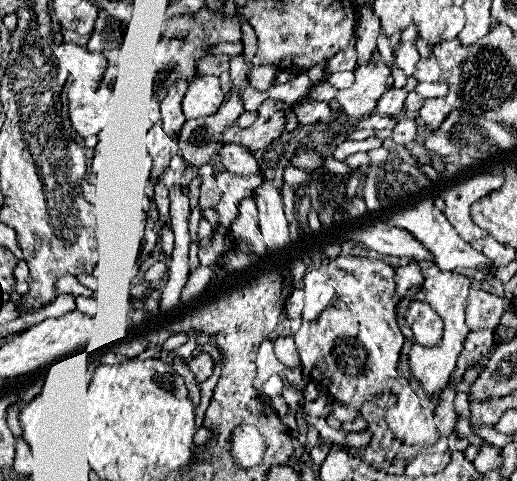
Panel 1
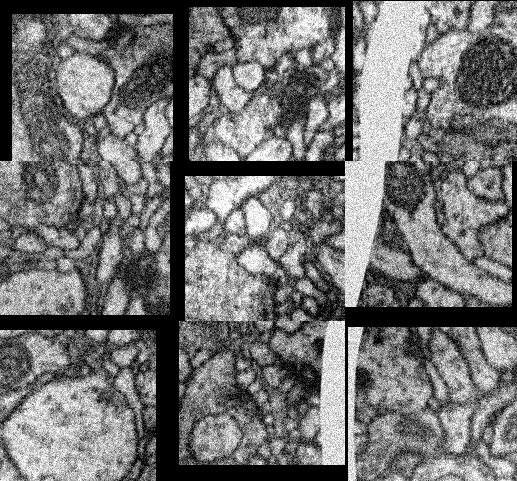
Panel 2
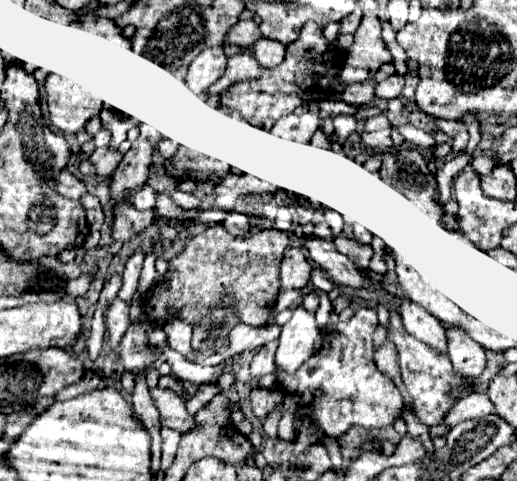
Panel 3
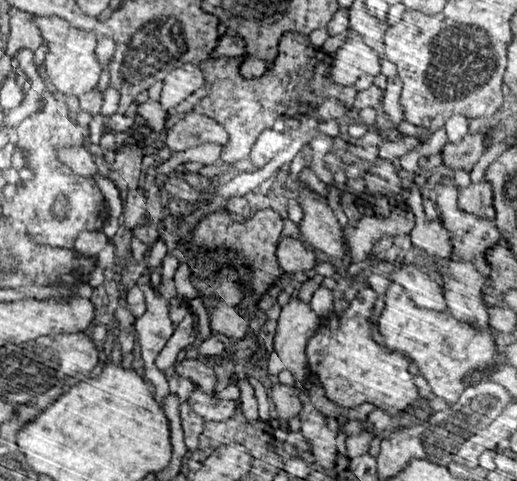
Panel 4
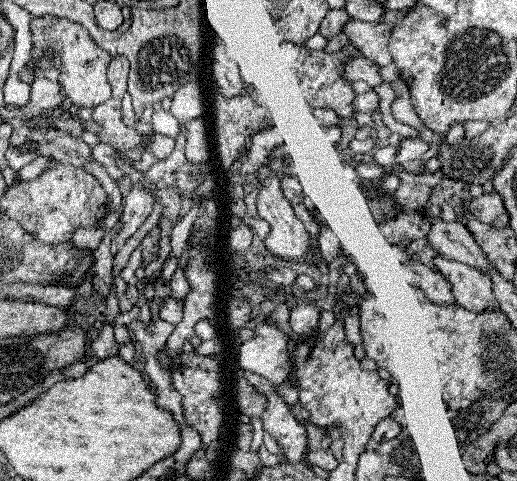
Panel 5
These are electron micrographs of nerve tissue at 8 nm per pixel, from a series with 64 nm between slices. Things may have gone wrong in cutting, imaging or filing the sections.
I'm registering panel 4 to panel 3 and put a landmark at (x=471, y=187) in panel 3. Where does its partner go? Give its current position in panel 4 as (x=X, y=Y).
(x=451, y=198)

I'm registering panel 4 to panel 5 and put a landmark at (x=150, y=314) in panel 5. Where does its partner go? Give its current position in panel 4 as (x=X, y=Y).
(x=155, y=315)

